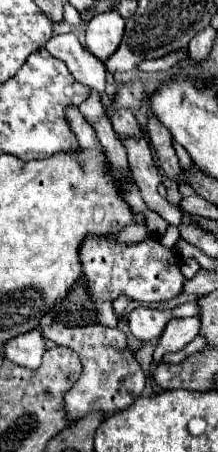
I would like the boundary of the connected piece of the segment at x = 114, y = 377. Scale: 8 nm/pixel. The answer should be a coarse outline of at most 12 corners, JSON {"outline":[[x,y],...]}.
{"outline":[[38,325],[72,347],[82,375],[64,397],[70,423],[124,411],[146,379],[120,329]]}

